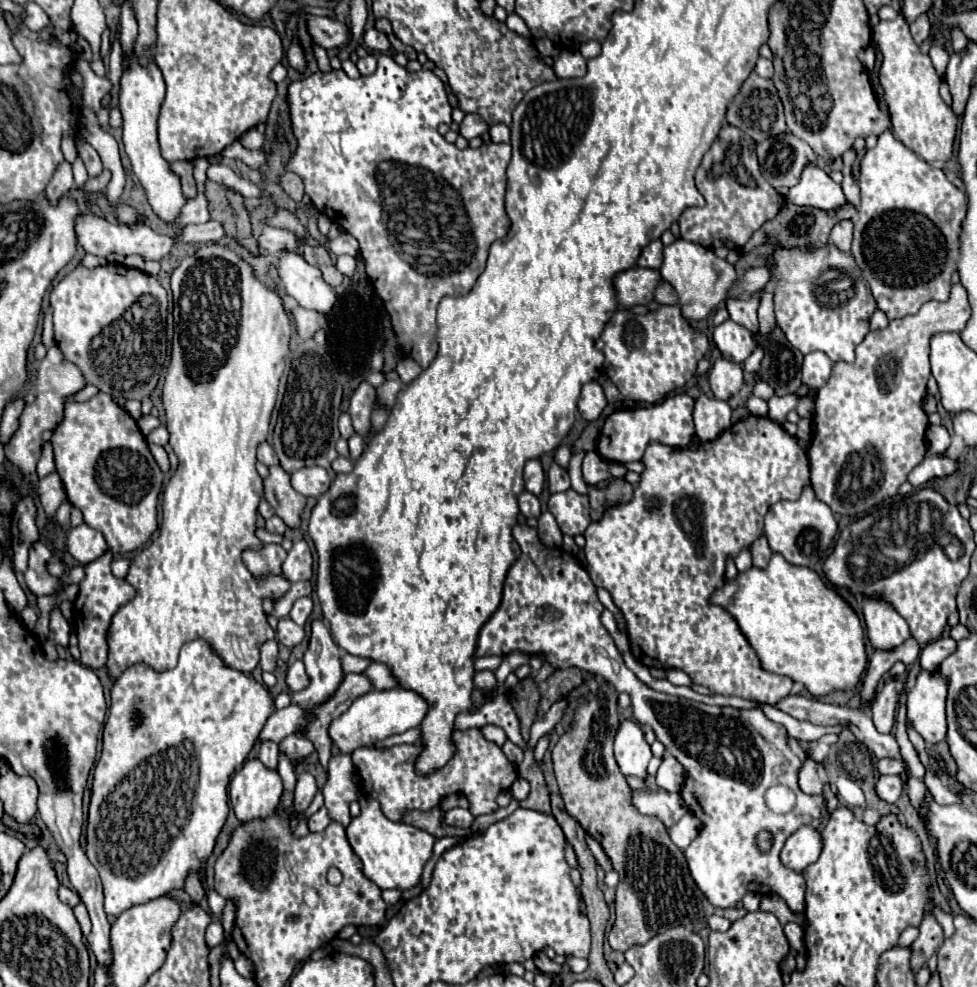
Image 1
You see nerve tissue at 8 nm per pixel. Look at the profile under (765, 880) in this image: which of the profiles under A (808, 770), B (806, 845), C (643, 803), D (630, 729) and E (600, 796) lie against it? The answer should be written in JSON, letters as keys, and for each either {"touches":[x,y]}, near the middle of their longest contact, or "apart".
{"A":{"touches":[799,786]},"B":{"touches":[783,846]},"C":{"touches":[685,801]},"D":{"touches":[638,722]},"E":{"touches":[701,890]}}

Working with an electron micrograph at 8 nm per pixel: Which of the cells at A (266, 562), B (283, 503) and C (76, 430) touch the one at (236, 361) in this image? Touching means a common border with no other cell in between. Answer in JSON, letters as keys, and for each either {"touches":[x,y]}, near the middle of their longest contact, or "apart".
{"A":{"touches":[249,569]},"B":{"touches":[263,488]},"C":{"touches":[142,547]}}

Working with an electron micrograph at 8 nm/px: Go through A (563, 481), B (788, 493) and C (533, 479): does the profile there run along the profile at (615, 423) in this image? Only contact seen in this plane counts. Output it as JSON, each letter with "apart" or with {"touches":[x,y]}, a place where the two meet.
{"A":"apart","B":{"touches":[666,443]},"C":"apart"}

